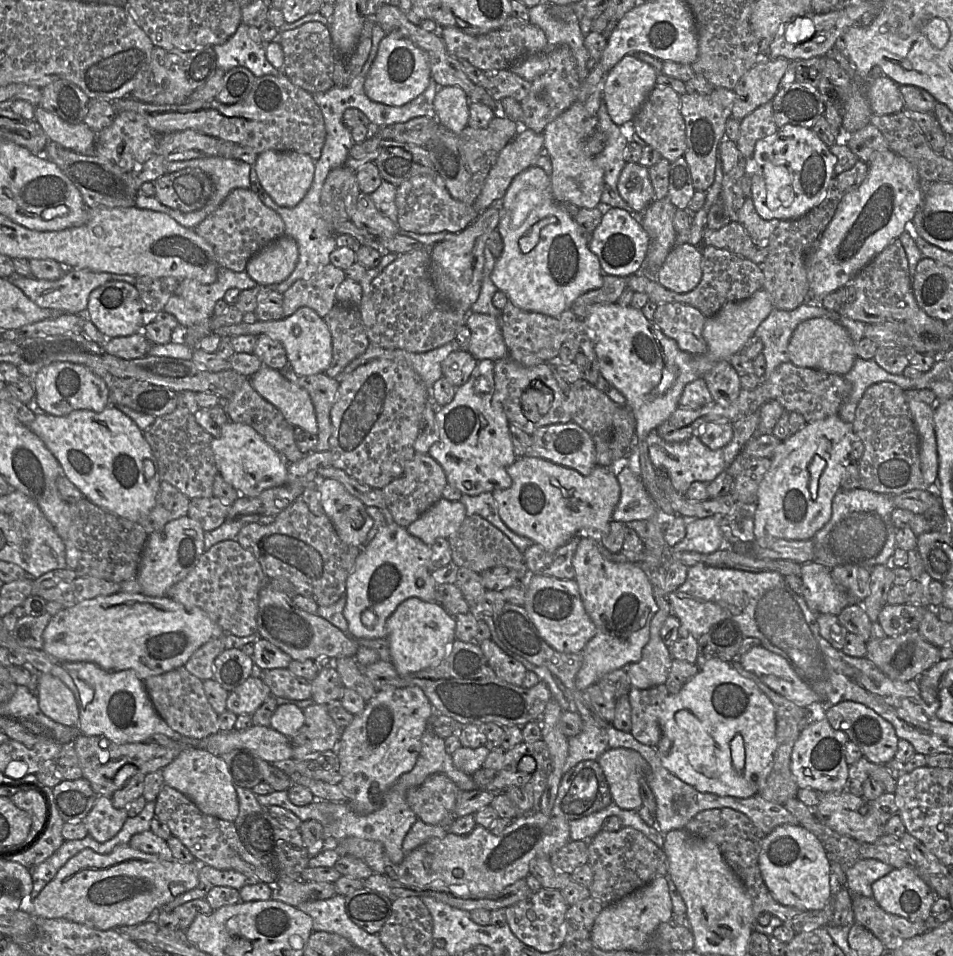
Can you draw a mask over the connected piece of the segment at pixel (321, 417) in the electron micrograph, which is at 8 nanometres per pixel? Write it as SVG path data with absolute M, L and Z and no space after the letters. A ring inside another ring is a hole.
M289 366L279 372L281 372L287 380L304 388L312 400L318 424L318 443L312 452L330 450L330 412L336 400L339 381L335 378L328 377L325 373L301 376L296 374Z

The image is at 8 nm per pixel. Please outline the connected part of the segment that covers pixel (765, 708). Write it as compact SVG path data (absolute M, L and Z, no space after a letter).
M718 658L710 659L677 694L669 694L661 705L660 728L662 735L656 750L662 765L678 779L692 786L697 791L718 796L746 799L756 796L764 785L772 766L777 745L775 709L769 698L759 689L756 682L740 675L732 663Z

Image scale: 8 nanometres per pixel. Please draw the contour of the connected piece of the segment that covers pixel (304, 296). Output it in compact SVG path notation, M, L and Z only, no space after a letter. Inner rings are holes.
M328 264L309 279L294 282L283 295L283 316L308 307L324 318L336 305L336 290L345 280L344 271Z

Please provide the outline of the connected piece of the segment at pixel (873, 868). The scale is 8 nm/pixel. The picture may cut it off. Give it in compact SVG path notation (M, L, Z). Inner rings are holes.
M864 859L845 871L846 885L851 894L872 897L872 884L894 869L876 859Z

